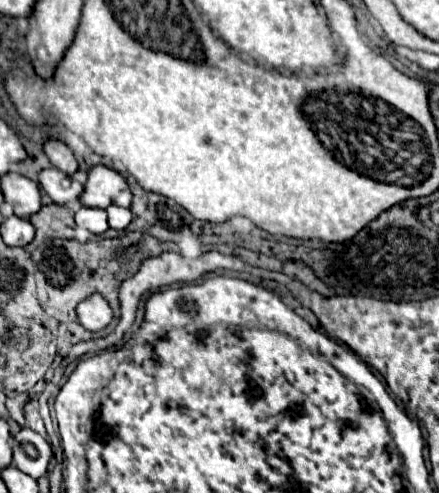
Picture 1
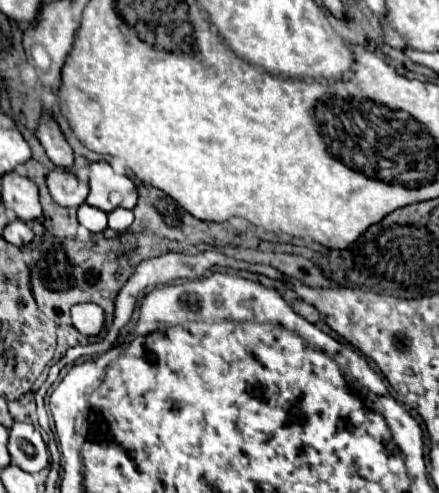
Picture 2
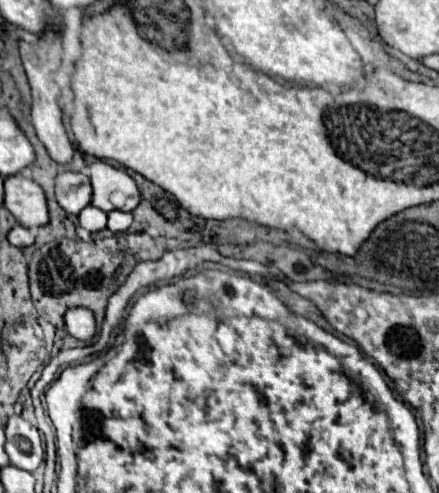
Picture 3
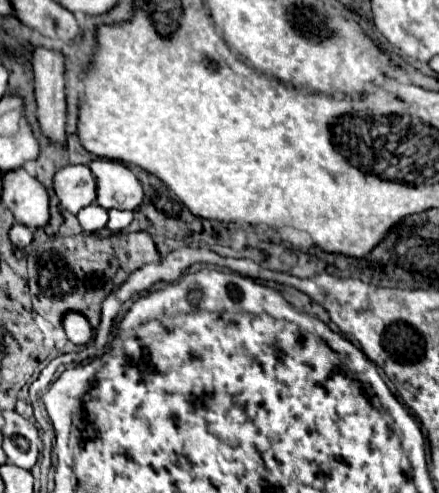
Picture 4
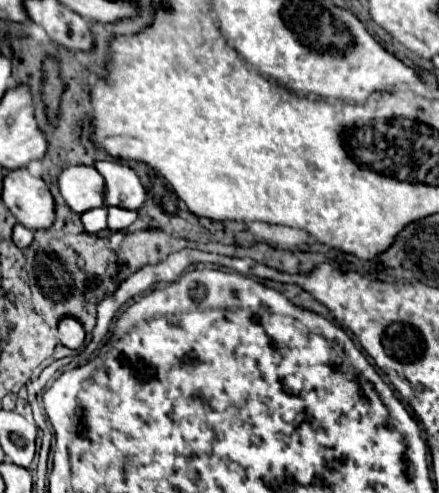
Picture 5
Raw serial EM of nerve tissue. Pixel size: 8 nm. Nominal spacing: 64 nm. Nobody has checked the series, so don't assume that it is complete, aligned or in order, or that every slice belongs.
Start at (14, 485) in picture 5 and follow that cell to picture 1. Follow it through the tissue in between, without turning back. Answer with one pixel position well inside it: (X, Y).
(23, 491)

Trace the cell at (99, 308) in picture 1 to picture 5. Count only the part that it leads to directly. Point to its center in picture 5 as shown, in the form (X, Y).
(73, 335)

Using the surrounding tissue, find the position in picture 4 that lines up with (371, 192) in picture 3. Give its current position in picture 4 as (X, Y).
(373, 194)

